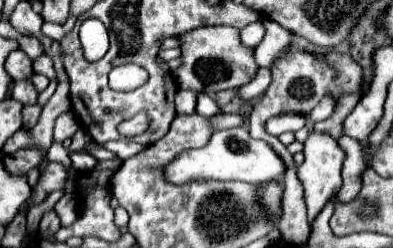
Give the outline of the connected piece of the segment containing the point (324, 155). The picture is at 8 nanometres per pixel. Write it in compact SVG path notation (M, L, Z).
M315 130L309 132L309 136L305 140L305 162L301 166L297 166L297 178L303 186L303 198L307 204L309 220L313 220L323 210L323 206L329 202L329 198L333 198L339 192L343 160L345 160L345 152L337 144L335 138L331 138L329 134L323 134L323 132L315 132Z

